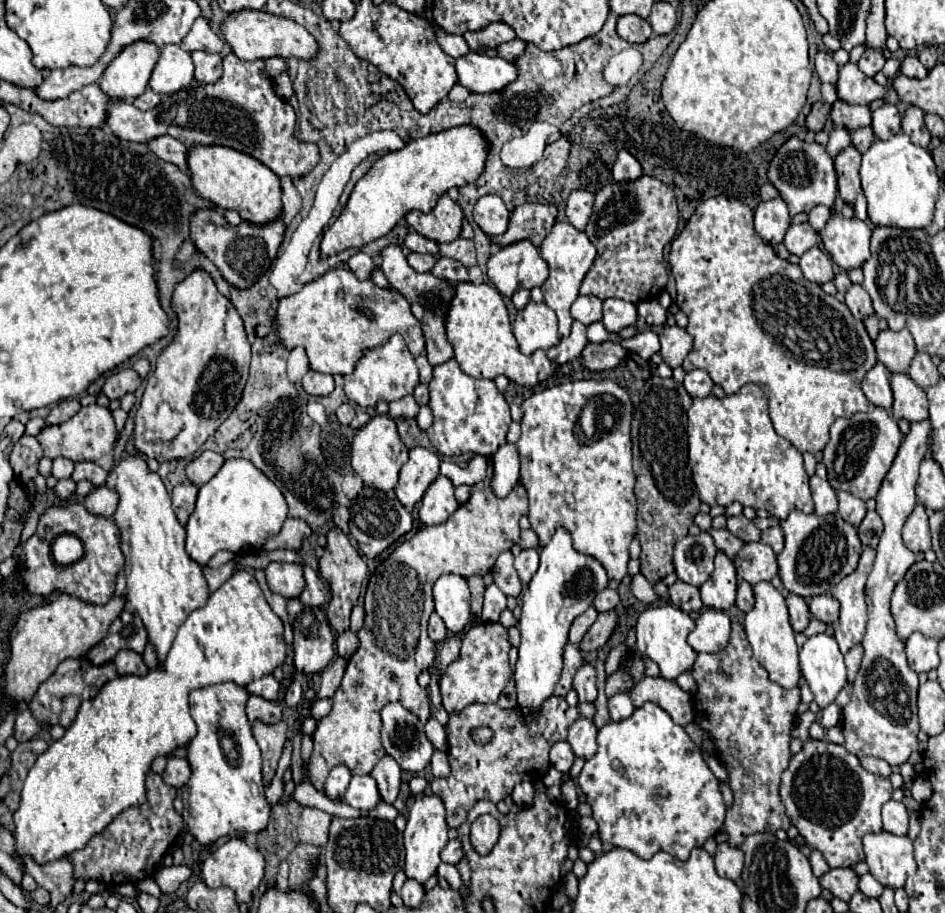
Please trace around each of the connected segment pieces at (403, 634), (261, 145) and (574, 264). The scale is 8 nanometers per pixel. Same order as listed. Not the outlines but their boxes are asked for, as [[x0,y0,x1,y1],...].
[[306,463,528,787],[104,53,318,179],[540,221,596,337]]

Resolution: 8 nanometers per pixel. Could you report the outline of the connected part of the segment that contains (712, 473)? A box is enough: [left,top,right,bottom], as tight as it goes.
[688,383,814,521]

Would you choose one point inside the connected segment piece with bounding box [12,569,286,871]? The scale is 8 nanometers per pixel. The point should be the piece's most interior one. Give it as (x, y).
(79, 784)

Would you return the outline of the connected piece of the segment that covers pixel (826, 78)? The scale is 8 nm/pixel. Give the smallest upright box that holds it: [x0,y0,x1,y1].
[814,51,838,85]

